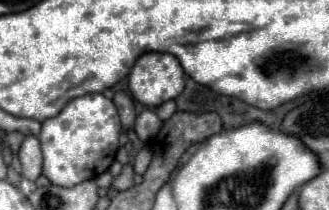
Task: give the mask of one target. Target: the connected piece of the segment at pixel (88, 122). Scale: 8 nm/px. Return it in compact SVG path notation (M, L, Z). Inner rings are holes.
M87 93L69 101L57 117L43 121L39 143L43 151L43 175L59 187L79 185L105 173L119 149L119 113L103 93Z

